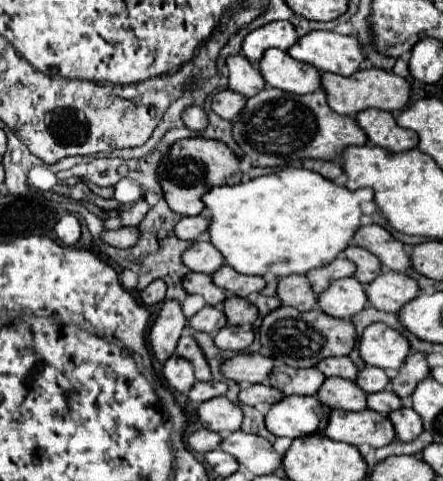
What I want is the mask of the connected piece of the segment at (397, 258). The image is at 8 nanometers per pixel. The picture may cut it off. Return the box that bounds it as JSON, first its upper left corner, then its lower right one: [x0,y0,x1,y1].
[354,225,410,273]

